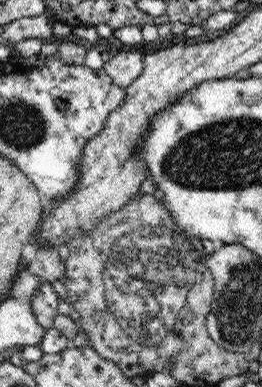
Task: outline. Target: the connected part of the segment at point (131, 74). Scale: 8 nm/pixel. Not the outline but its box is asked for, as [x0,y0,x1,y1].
[102,53,143,89]

